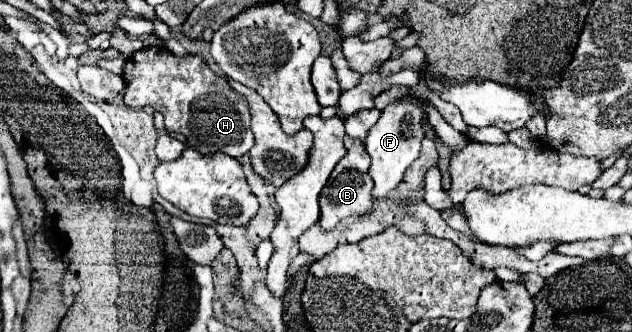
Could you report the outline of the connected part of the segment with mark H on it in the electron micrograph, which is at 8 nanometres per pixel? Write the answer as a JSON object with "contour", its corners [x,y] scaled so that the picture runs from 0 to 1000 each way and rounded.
{"contour":[[[226,145],[201,181],[195,235],[201,253],[198,313],[207,325],[239,313],[261,349],[267,398],[283,398],[296,416],[296,446],[309,446],[318,464],[353,458],[366,476],[378,476],[397,452],[403,422],[391,307],[356,241],[347,241],[315,169],[280,175],[255,145]]]}

